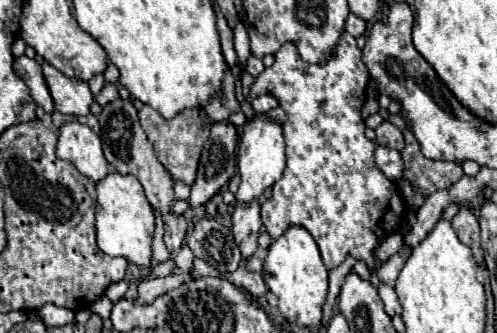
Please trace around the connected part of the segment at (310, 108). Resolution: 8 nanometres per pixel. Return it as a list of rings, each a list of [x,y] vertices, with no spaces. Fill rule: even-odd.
[[[342,32],[340,42],[322,64],[304,62],[296,50],[296,44],[292,42],[286,42],[274,54],[274,58],[276,62],[258,74],[250,86],[252,98],[256,98],[256,94],[270,94],[286,112],[286,122],[282,124],[288,158],[286,170],[282,180],[272,186],[272,198],[262,204],[262,222],[272,238],[282,236],[290,226],[304,226],[314,236],[328,270],[336,268],[348,254],[356,256],[358,260],[366,260],[368,266],[374,266],[376,246],[400,224],[398,210],[394,210],[390,204],[402,204],[402,198],[394,182],[386,180],[386,176],[378,172],[374,164],[376,144],[364,136],[366,126],[360,116],[360,106],[366,100],[370,74],[362,62],[362,52],[356,46],[356,38],[348,32]]]

